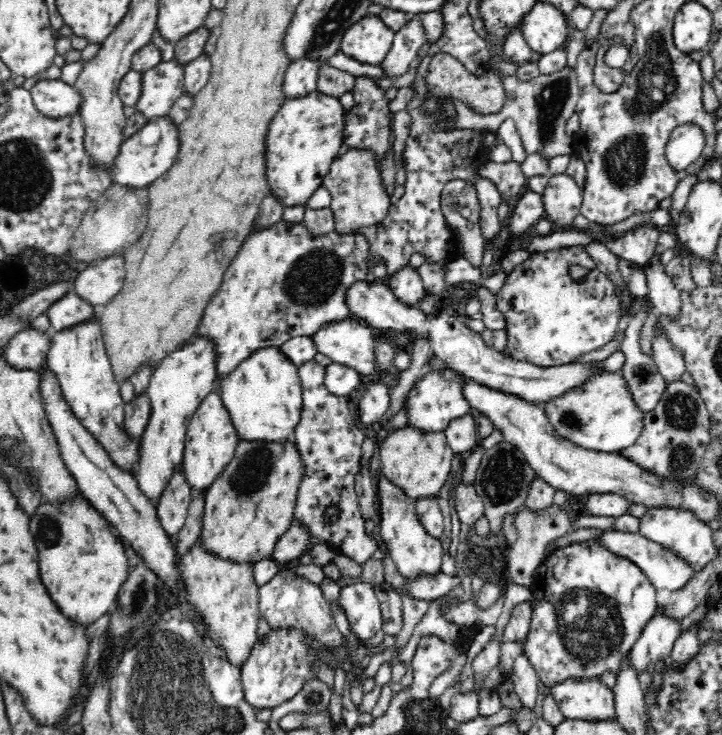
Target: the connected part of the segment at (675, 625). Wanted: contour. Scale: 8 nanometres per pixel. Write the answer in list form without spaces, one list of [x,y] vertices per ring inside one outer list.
[[[664,605],[656,607],[629,652],[636,671],[644,672],[648,664],[662,662],[670,654],[680,634],[680,622]]]

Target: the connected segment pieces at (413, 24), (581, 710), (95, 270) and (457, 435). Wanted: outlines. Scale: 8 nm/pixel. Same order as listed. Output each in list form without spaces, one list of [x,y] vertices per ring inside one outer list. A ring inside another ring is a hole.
[[[409,15],[406,25],[395,32],[393,43],[380,65],[389,78],[403,76],[415,65],[418,50],[426,44],[426,31],[421,16]]]
[[[573,676],[556,683],[549,689],[549,693],[564,717],[578,717],[578,719],[605,719],[608,717],[611,719],[616,716],[613,687],[606,685],[601,677]]]
[[[122,255],[97,259],[77,274],[74,292],[99,309],[122,290],[126,276]]]
[[[471,412],[450,420],[444,432],[455,454],[468,455],[480,444],[478,425]]]

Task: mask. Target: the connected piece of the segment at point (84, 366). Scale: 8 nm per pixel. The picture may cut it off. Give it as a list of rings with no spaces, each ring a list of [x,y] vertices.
[[[98,318],[64,331],[54,331],[52,346],[45,362],[57,378],[61,398],[84,429],[102,444],[102,449],[116,467],[136,473],[141,466],[141,438],[129,434],[125,420],[124,398],[120,396],[120,382],[116,381],[112,363],[108,358]]]

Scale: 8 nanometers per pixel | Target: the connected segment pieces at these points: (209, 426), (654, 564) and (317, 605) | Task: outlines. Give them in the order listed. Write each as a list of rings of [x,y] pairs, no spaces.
[[[218,389],[209,392],[192,415],[183,453],[184,471],[193,485],[194,493],[207,490],[214,479],[222,473],[225,466],[234,458],[240,440],[239,433],[236,431],[228,409],[224,406],[220,392]]]
[[[606,530],[606,534],[600,536],[598,541],[602,541],[610,551],[635,562],[644,572],[644,575],[651,580],[656,590],[660,590],[660,588],[666,588],[666,590],[671,591],[680,590],[690,580],[694,579],[694,576],[697,574],[695,566],[688,560],[685,560],[680,553],[642,536],[639,532],[625,533],[618,530]]]
[[[295,563],[290,564],[284,570],[280,570],[272,580],[259,587],[260,593],[260,616],[266,617],[270,628],[276,627],[296,627],[312,633],[318,637],[322,643],[326,643],[334,653],[340,650],[342,644],[346,644],[344,636],[334,625],[334,618],[330,613],[328,602],[324,599],[319,584],[310,582],[308,578],[296,574]]]

